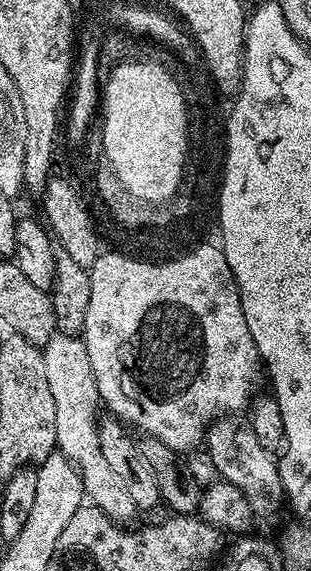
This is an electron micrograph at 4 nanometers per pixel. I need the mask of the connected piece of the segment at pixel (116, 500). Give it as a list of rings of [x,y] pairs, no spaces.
[[[61,334],[52,335],[44,345],[43,348],[43,365],[47,365],[47,386],[51,388],[51,397],[55,397],[55,437],[57,438],[57,451],[60,454],[68,457],[73,464],[77,466],[77,472],[81,478],[81,485],[85,490],[85,499],[88,500],[92,506],[97,507],[103,513],[107,513],[109,519],[116,519],[118,521],[129,521],[125,519],[138,518],[139,512],[135,501],[131,501],[131,496],[127,494],[127,488],[122,484],[121,479],[108,467],[106,459],[103,458],[103,452],[99,450],[99,435],[97,433],[97,424],[99,422],[99,414],[97,415],[97,407],[99,411],[99,404],[101,398],[99,397],[99,389],[95,385],[95,373],[91,373],[91,357],[87,357],[87,345],[84,338],[76,335],[67,336]]]

